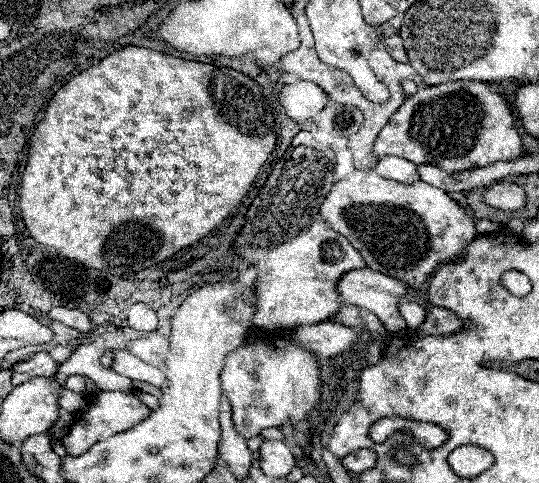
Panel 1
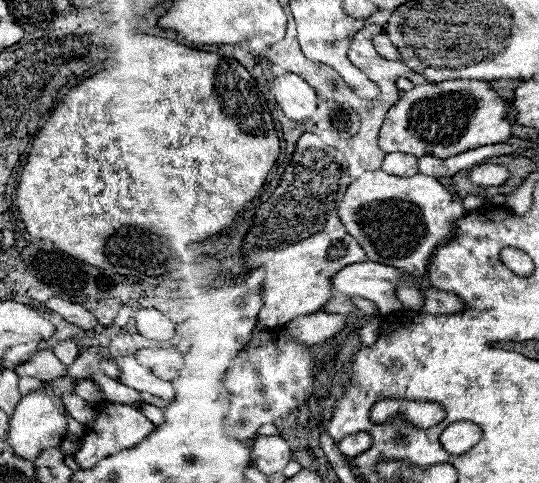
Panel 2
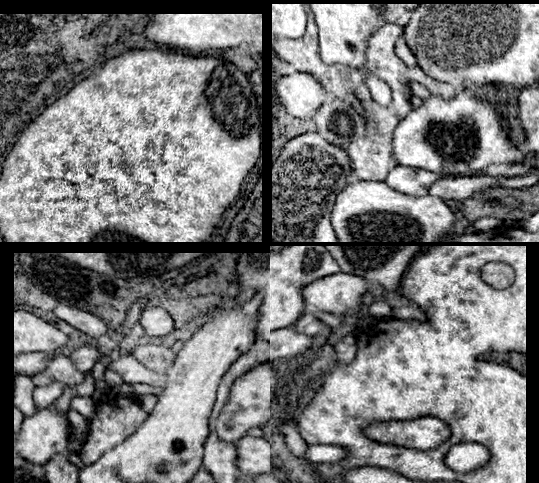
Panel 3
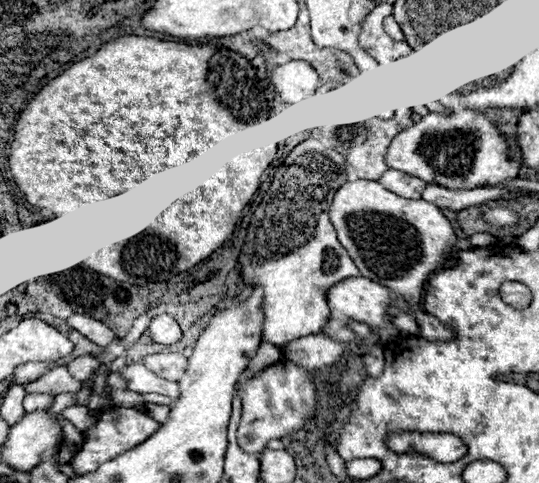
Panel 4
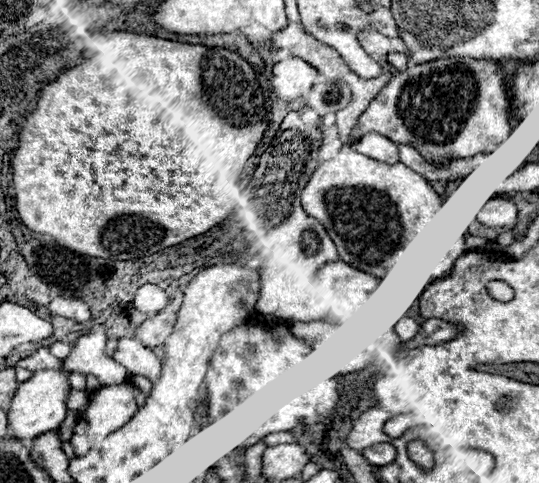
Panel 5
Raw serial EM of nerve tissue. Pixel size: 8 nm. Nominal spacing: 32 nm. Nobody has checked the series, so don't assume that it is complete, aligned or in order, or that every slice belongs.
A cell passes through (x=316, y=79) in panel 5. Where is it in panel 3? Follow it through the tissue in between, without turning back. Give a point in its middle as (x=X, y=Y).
(x=302, y=95)

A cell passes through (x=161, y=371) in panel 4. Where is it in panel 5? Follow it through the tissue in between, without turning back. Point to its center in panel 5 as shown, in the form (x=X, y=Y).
(x=156, y=331)

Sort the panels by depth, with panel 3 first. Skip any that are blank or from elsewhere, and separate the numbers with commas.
3, 4, 2, 1, 5

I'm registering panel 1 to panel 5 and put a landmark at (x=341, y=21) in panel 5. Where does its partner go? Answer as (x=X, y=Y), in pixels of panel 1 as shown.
(x=355, y=47)

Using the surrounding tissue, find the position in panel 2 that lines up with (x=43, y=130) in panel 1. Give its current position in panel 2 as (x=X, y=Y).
(x=49, y=132)

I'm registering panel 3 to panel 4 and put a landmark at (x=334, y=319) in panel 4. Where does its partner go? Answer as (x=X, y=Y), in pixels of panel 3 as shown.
(x=311, y=314)

